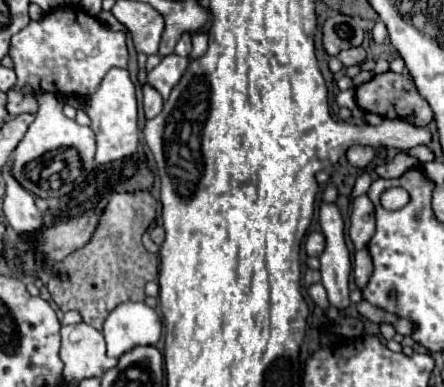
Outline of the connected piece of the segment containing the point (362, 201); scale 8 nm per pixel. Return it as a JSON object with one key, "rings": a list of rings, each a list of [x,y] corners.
{"rings":[[[361,195],[353,201],[349,237],[355,245],[355,249],[365,249],[367,241],[373,237],[373,233],[375,233],[373,213],[375,213],[375,207],[367,195]]]}

